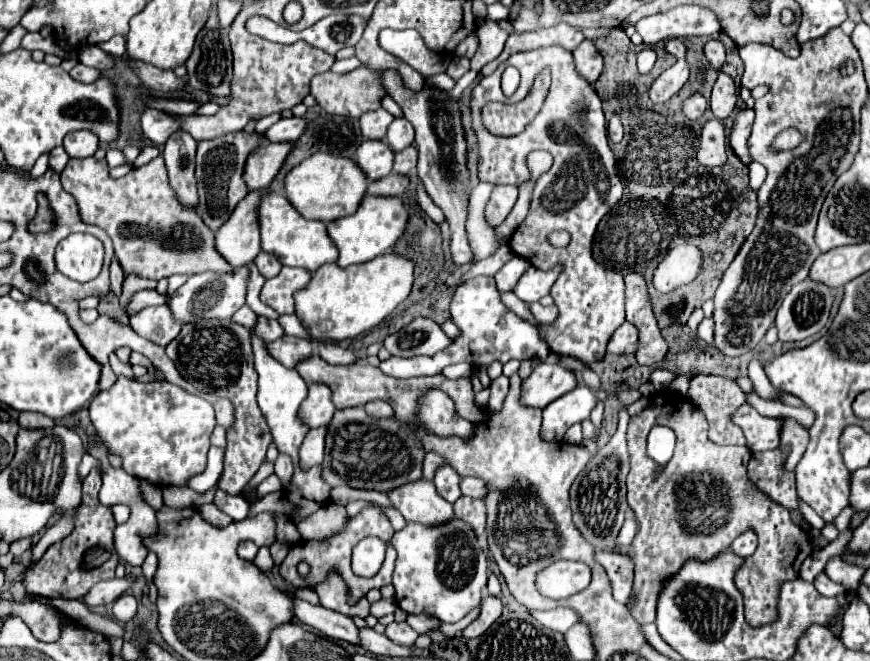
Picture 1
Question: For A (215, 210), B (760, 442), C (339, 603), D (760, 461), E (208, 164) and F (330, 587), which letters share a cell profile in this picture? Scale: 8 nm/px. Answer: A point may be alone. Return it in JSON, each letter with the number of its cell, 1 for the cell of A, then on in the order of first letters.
{"A":1,"B":2,"C":3,"D":4,"E":1,"F":3}

